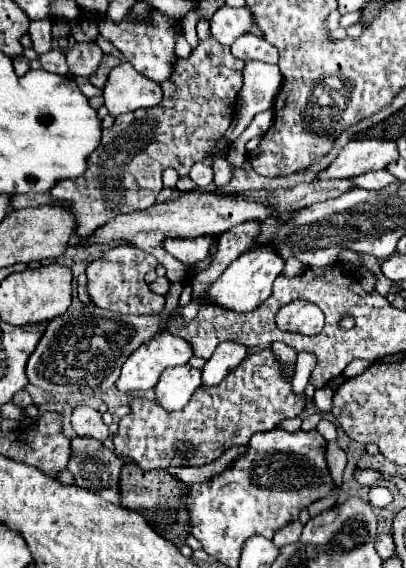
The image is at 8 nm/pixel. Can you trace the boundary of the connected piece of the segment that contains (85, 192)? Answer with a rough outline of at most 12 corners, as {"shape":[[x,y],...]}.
{"shape":[[213,37],[175,59],[163,101],[103,129],[61,179],[79,241],[145,211],[169,167],[187,177],[231,125],[243,61]]}

